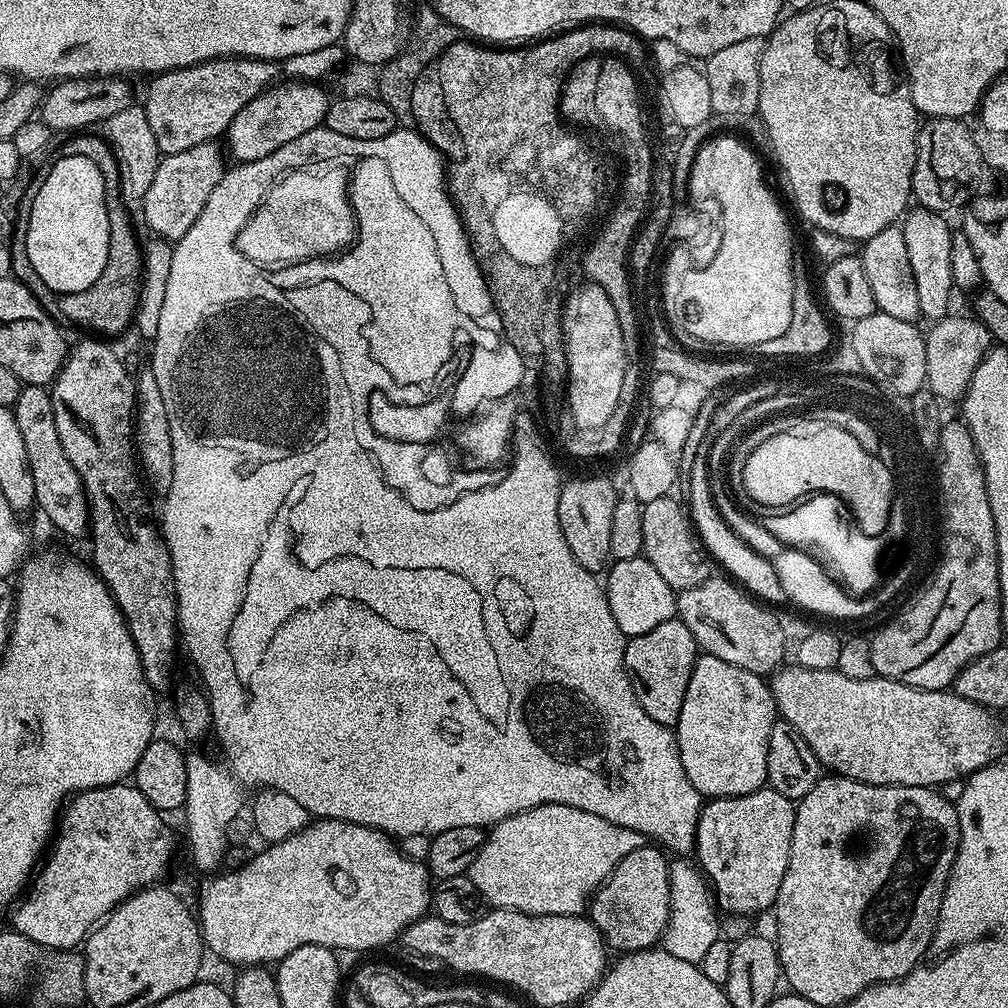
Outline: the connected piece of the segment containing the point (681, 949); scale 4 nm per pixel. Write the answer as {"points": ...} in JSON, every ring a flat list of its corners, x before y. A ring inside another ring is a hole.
{"points":[[672,858,668,861,670,874,670,918,662,937,664,951,699,966,702,957,708,953,715,940,721,939,720,920,717,905,710,891,710,885,699,867,688,858]]}

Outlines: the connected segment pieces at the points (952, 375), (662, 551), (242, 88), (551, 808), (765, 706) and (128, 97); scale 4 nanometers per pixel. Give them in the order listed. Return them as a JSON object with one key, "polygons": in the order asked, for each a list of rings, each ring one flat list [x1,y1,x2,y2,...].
{"polygons":[[[949,314,935,321,927,329,926,362,928,390,942,400,959,401,972,381,974,370,981,364,985,353,992,346,989,331,974,316]],[[669,494,662,498,654,498,654,502,643,505,642,507,642,546,644,559,662,574,662,578,677,593,686,590,690,586,698,586,706,582,708,577,713,575,714,564,708,555,707,549,704,548,703,542,697,536,696,529,693,528,692,517,689,516,689,509,679,500,676,501,675,495]],[[233,58,230,60,208,60,190,68,179,68,174,72,161,72,151,77,148,93,142,99,146,110,146,119,150,121,150,130,158,141,158,150,163,155,182,154,182,150,190,150,199,144,207,144,223,137,234,122,238,110,252,101,259,92,271,88,277,83,277,65,270,60,246,60]],[[548,803,493,825,466,874,478,887,485,903,495,909,505,908,531,916,576,916,587,909,592,896,616,869,618,862,634,850,647,847,647,844,647,837,636,830,615,826,577,807]],[[697,655,696,665,690,674,690,686,686,686,686,698,682,698,682,714,678,714,678,722,674,726,682,766,694,790,698,790,701,797,715,798,741,796,765,787,768,779,768,739,777,719,776,703,765,677,730,666,730,662,722,662,722,658]],[[86,76,78,80,63,80,51,85,43,93,40,102,39,119,53,133,75,133,77,130,88,130,91,124,103,125,106,118,126,110,134,103,132,88,123,76]]]}

